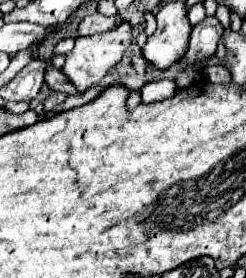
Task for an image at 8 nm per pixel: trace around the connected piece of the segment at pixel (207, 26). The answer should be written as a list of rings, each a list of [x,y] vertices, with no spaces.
[[[207,16],[202,23],[198,23],[192,29],[190,35],[190,45],[186,51],[186,59],[194,61],[194,59],[204,59],[204,57],[212,57],[218,45],[222,33],[222,25],[215,16]]]

